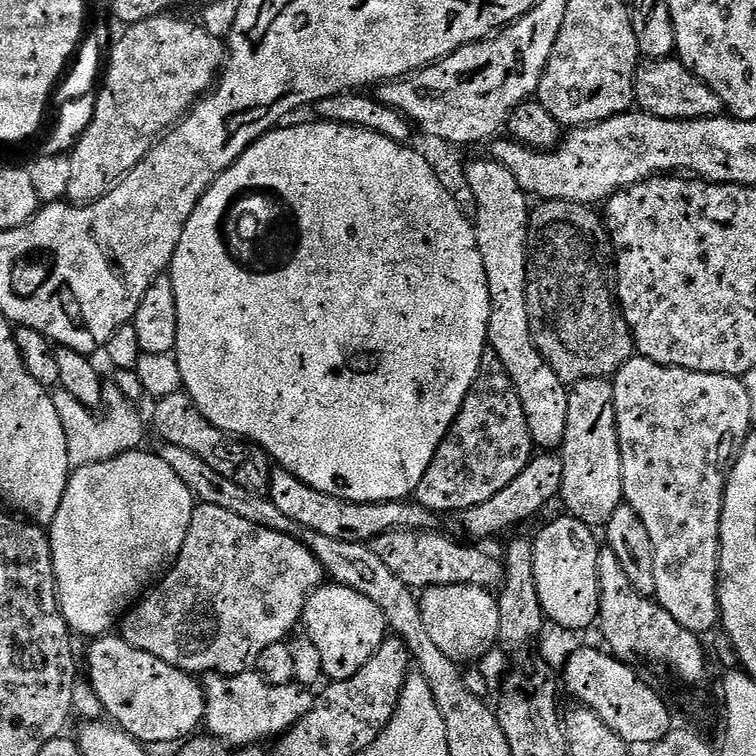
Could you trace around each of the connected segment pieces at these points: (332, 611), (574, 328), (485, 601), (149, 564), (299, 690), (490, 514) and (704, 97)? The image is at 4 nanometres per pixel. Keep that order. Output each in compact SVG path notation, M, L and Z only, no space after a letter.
M325 582L312 593L304 607L303 627L308 627L308 636L316 647L316 656L320 659L320 668L328 675L329 681L345 680L384 645L389 635L388 620L365 594L335 582Z
M545 200L537 203L531 209L528 217L528 285L526 286L526 306L530 310L530 334L534 338L534 346L550 362L554 374L562 378L564 383L571 386L583 380L606 380L615 377L616 371L632 359L634 355L634 345L632 342L632 332L628 329L628 323L624 317L624 312L620 308L620 301L616 295L616 273L614 271L614 249L612 238L608 235L605 221L596 213L595 207L587 204L575 204L565 200Z
M469 584L427 588L419 597L419 605L429 637L440 652L454 662L475 663L499 643L499 604L489 589Z
M144 451L127 452L113 460L98 462L94 466L75 469L68 477L68 485L64 491L62 506L58 506L58 514L53 518L50 525L52 561L54 562L54 570L56 571L56 593L60 599L60 608L64 611L66 622L77 637L88 636L87 638L99 638L109 635L115 629L112 628L115 624L117 627L118 618L123 617L167 573L168 569L176 563L178 554L186 542L186 534L190 530L194 507L192 492L186 486L186 482L182 482L182 478L178 478L178 474L174 474L174 470L170 470L170 466L166 466L166 462L162 462L159 454L155 451Z
M256 670L239 672L236 676L221 676L219 674L208 674L202 680L204 686L204 697L206 698L206 714L204 715L203 727L207 735L217 739L222 744L231 746L233 749L247 749L249 746L259 745L260 740L272 740L289 732L292 727L306 714L310 714L314 703L313 693L308 693L299 682L276 685L268 681Z
M544 450L533 455L526 470L522 470L522 474L518 474L518 478L514 478L514 482L510 482L506 490L498 490L498 494L494 494L490 502L482 502L482 506L474 506L462 513L464 528L473 536L471 539L476 542L492 540L495 536L500 536L503 532L508 532L511 528L526 523L531 516L538 515L552 499L555 501L559 497L563 465L563 455L555 451Z
M678 58L667 60L645 59L636 69L636 102L635 107L658 118L667 120L701 120L719 116L725 111L724 103L696 77Z

